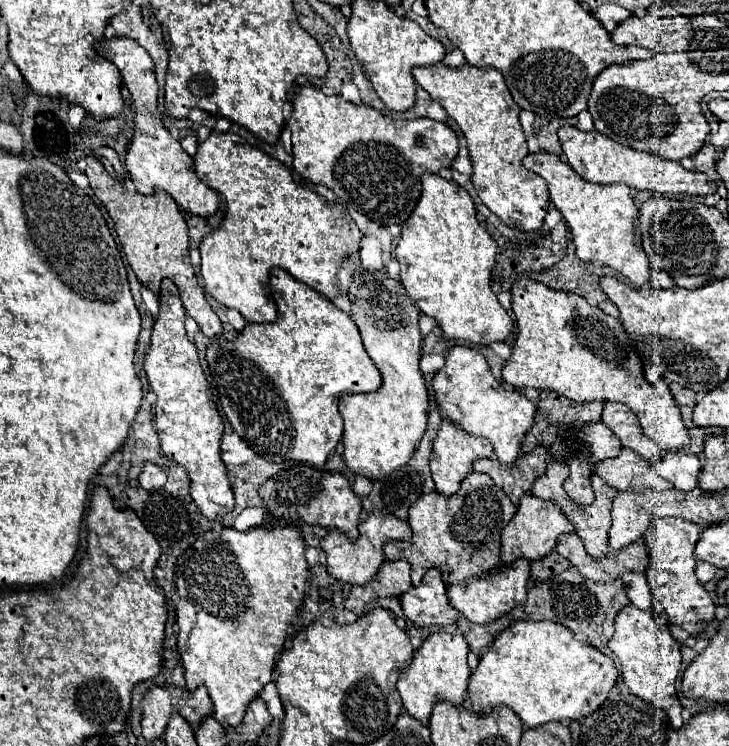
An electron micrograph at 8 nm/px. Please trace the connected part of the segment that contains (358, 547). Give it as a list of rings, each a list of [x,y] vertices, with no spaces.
[[[372,513],[364,523],[360,523],[360,537],[356,541],[348,541],[344,535],[340,535],[340,531],[334,529],[334,531],[328,531],[328,535],[322,539],[320,547],[328,555],[328,573],[334,579],[338,579],[342,583],[350,583],[350,585],[366,585],[378,575],[378,569],[384,563],[384,555],[382,555],[384,543],[388,539],[408,541],[410,535],[412,533],[410,533],[408,523],[404,523],[392,515]]]

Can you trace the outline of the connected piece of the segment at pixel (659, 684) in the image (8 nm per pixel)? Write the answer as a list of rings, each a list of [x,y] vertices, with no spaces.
[[[626,605],[616,615],[614,627],[616,627],[616,631],[614,631],[612,639],[608,641],[608,647],[620,661],[624,685],[628,687],[628,691],[632,695],[662,709],[668,715],[670,725],[674,729],[680,729],[684,725],[682,717],[680,717],[682,707],[678,703],[674,683],[678,677],[682,655],[680,655],[680,643],[670,635],[670,627],[666,623],[658,625],[650,611],[642,611],[634,605]]]

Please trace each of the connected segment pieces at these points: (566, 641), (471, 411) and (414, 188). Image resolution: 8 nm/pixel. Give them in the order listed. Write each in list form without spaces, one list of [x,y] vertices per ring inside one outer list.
[[[516,621],[494,639],[492,647],[480,657],[478,669],[472,673],[468,683],[468,697],[478,715],[488,715],[492,709],[506,705],[510,707],[528,729],[536,729],[550,721],[580,721],[602,707],[610,689],[618,679],[614,663],[596,651],[594,647],[580,643],[572,631],[552,621]]]
[[[462,345],[452,347],[446,365],[434,375],[432,389],[444,419],[452,421],[468,435],[490,439],[500,463],[512,465],[518,459],[522,439],[536,421],[536,407],[520,391],[506,391],[504,385],[494,379],[486,359],[476,349]]]
[[[300,87],[292,101],[292,117],[288,119],[292,131],[292,157],[294,169],[302,179],[328,187],[338,199],[352,203],[358,213],[388,227],[402,225],[414,211],[422,191],[422,173],[438,173],[442,167],[450,167],[458,155],[456,133],[434,119],[422,117],[412,121],[390,119],[366,105],[358,107],[344,101],[340,95],[324,95],[316,87]]]

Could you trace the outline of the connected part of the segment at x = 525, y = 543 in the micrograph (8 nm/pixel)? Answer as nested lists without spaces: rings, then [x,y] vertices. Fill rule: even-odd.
[[[524,495],[520,499],[516,515],[512,517],[512,521],[502,531],[502,553],[500,553],[500,559],[502,559],[504,565],[514,563],[520,557],[524,557],[528,561],[544,559],[550,551],[554,551],[556,539],[560,537],[560,533],[574,533],[574,527],[572,527],[572,523],[568,523],[564,513],[550,501],[536,499],[534,495]]]

